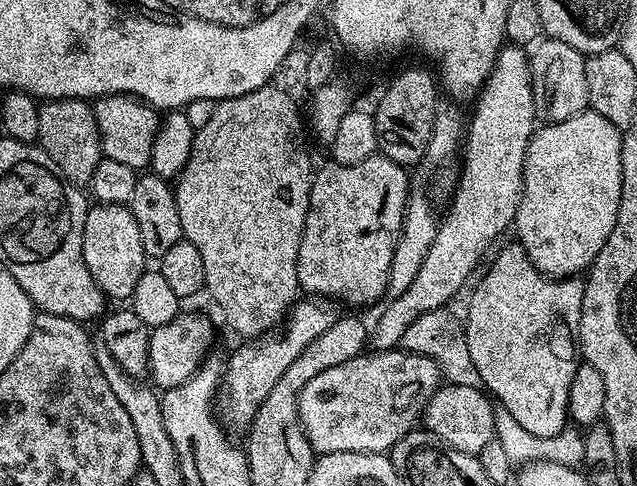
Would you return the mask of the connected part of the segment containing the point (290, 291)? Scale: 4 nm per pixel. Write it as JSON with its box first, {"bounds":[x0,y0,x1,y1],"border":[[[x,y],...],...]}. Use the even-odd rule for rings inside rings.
{"bounds":[173,86,312,338],"border":[[[273,86],[217,101],[212,122],[195,131],[192,154],[173,185],[183,237],[200,250],[204,261],[205,291],[218,303],[227,326],[242,336],[238,338],[275,331],[300,296],[296,262],[308,214],[312,167],[306,149],[308,132],[298,107],[299,101]]]}

